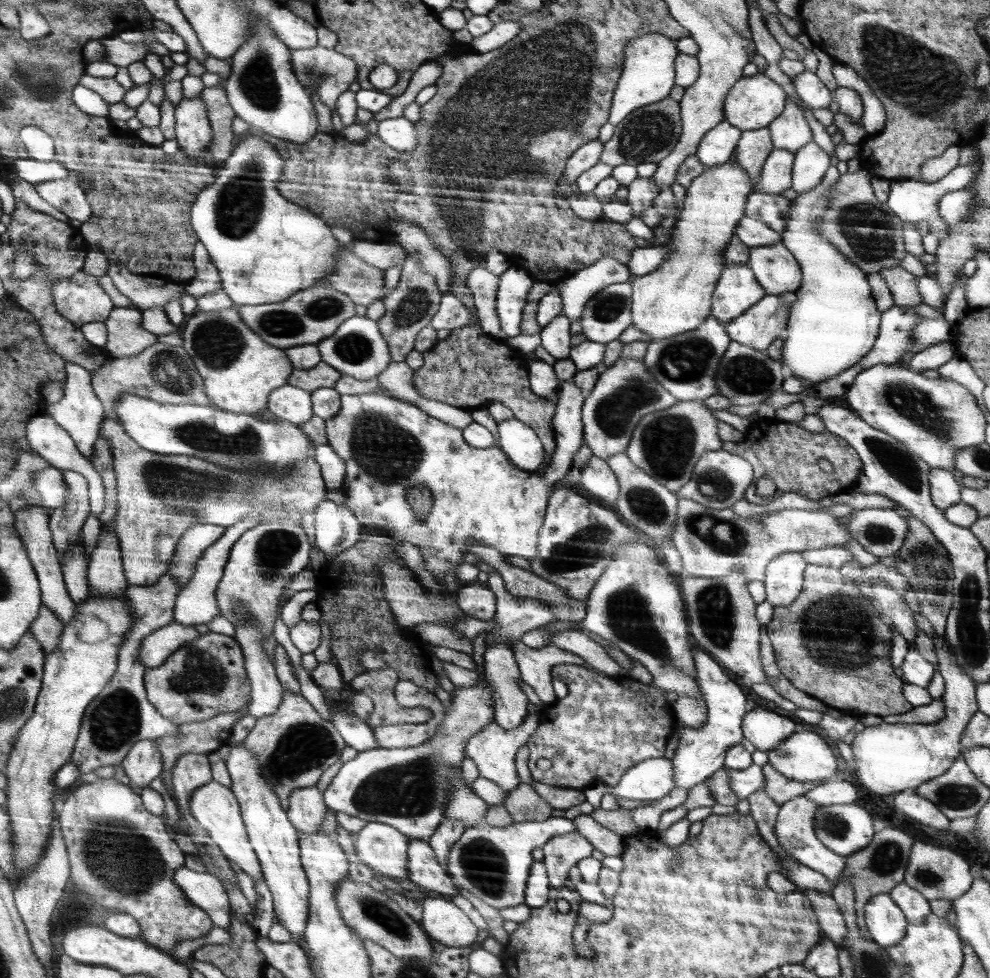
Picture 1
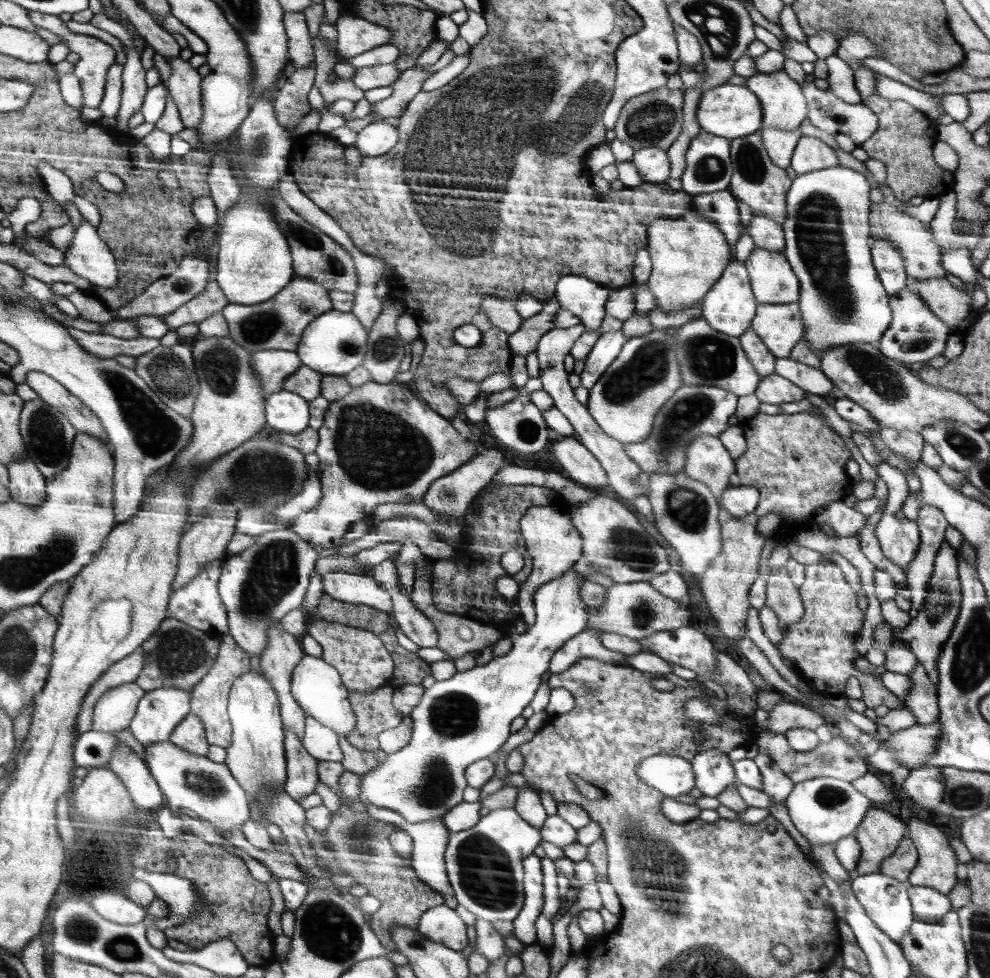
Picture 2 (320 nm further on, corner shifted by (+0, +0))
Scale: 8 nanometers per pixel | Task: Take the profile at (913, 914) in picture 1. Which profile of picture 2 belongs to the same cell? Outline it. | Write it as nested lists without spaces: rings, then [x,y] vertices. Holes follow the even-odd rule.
[[[909,885],[907,893],[912,900],[912,908],[915,910],[917,919],[940,919],[952,911],[948,896],[935,888]]]

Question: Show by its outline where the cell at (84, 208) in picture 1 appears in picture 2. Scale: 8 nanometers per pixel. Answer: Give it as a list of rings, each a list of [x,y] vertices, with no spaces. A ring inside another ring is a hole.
[[[85,218],[66,252],[64,264],[95,285],[108,290],[120,286],[116,255],[97,228]]]

